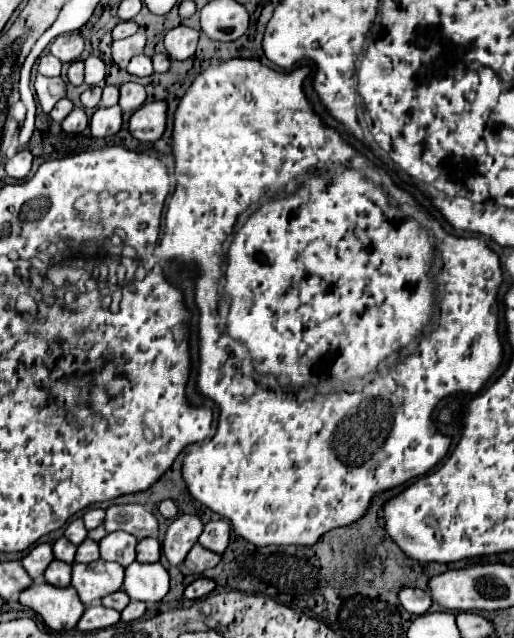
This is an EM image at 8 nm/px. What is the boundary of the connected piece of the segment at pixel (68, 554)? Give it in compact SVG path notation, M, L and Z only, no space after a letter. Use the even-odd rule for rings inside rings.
M62 536L62 538L58 538L58 540L54 542L52 550L54 550L54 556L56 556L58 560L62 560L62 562L68 562L68 564L72 564L72 562L74 562L76 546L74 546L72 542L68 542L64 536Z

